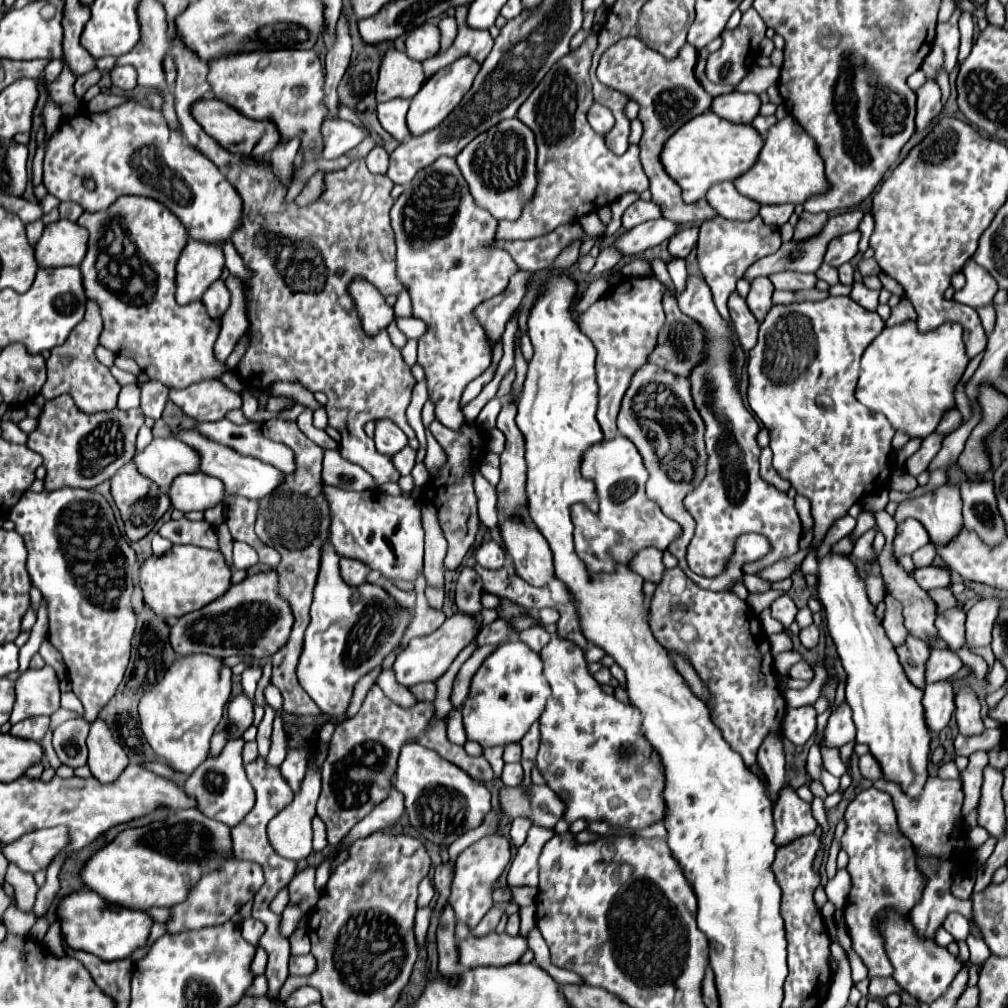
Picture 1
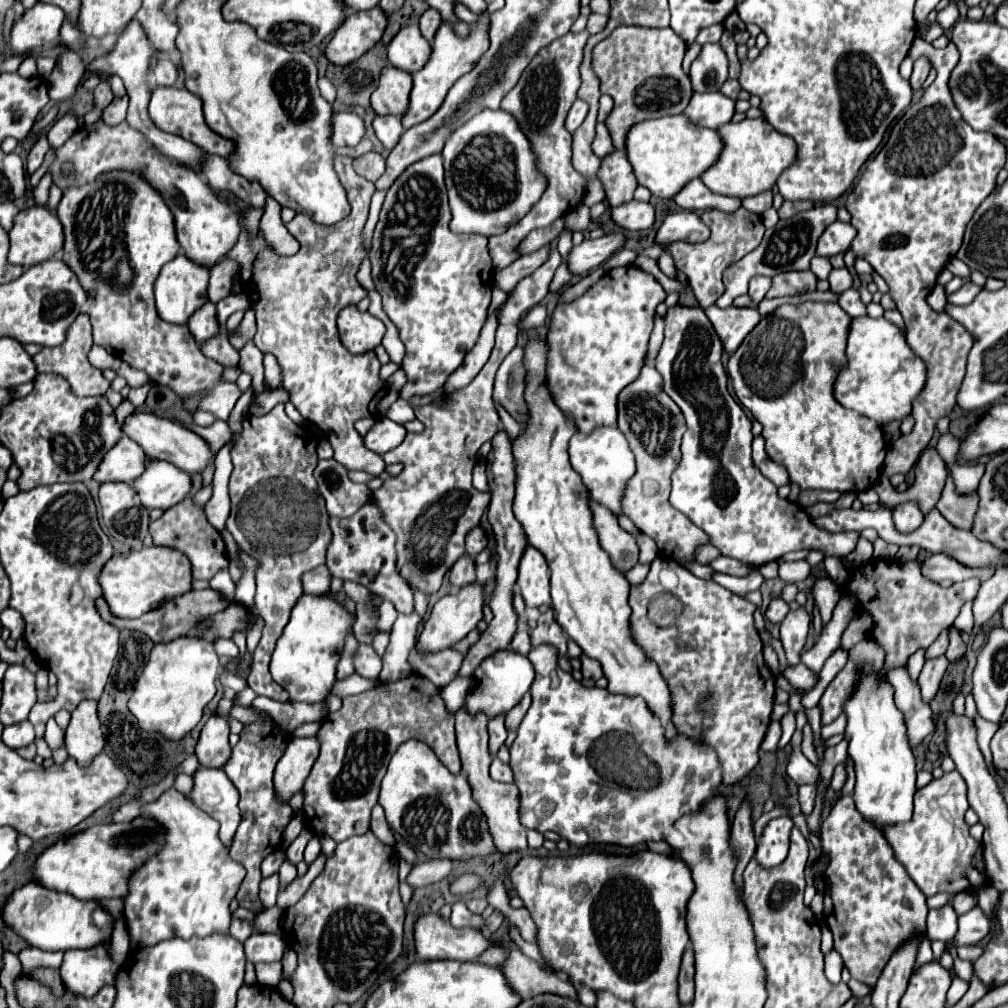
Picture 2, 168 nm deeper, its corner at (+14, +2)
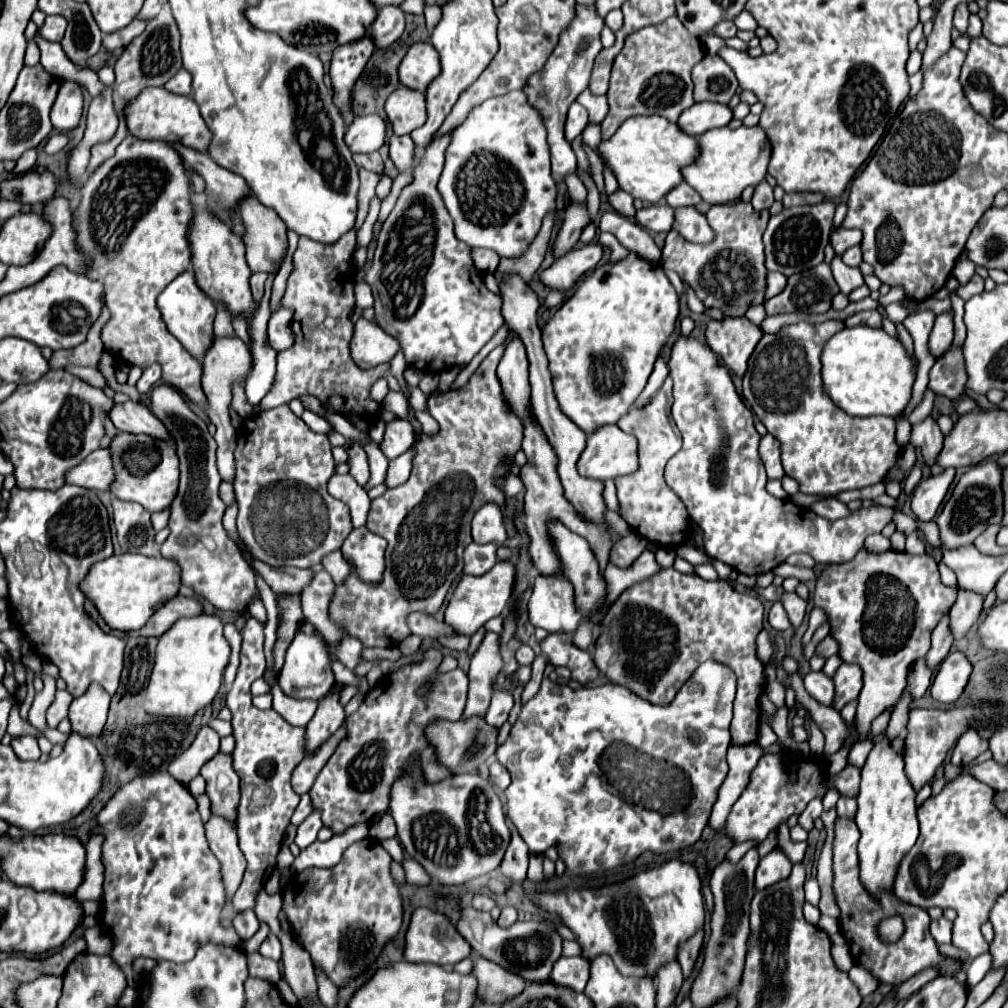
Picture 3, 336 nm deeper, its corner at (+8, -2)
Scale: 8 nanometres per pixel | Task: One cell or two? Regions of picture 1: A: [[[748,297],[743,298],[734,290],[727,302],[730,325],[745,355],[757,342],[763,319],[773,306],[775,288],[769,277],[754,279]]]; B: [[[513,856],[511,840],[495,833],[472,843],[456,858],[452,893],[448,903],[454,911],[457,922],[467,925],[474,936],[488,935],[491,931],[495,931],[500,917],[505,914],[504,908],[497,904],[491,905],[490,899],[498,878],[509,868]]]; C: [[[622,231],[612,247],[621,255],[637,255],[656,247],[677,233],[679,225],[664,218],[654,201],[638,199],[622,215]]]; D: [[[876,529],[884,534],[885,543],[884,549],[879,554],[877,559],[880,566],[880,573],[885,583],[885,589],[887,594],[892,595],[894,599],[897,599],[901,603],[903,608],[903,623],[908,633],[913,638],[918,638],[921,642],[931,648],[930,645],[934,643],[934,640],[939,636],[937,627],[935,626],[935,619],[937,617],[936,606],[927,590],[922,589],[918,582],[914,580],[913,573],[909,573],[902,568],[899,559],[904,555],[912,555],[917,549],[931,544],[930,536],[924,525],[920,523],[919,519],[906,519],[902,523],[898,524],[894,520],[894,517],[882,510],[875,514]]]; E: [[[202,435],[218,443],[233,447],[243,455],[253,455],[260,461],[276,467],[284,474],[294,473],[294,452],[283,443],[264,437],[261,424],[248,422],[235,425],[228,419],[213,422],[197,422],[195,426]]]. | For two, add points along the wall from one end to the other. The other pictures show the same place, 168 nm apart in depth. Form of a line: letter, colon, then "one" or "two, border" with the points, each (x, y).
A: two, border (745, 298), (747, 307), (760, 322)
B: two, border (490, 904), (488, 910), (472, 930)
C: two, border (663, 216), (642, 222), (622, 230)
D: two, border (899, 524), (896, 528), (896, 534), (892, 539), (892, 553), (897, 558)
E: one

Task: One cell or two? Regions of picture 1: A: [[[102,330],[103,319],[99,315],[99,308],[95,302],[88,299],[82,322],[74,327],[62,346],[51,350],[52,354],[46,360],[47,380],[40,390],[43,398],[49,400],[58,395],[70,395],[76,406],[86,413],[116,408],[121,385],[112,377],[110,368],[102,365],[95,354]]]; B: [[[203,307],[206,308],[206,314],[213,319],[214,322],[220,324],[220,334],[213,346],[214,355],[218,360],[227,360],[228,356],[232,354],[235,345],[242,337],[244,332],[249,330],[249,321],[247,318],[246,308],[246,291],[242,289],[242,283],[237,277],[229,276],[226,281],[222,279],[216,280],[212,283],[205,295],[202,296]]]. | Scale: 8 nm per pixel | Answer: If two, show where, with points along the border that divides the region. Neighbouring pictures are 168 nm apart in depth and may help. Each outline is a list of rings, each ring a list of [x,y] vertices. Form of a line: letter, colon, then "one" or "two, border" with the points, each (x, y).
A: one
B: two, border (225, 282), (224, 284), (230, 298), (229, 304), (219, 322)

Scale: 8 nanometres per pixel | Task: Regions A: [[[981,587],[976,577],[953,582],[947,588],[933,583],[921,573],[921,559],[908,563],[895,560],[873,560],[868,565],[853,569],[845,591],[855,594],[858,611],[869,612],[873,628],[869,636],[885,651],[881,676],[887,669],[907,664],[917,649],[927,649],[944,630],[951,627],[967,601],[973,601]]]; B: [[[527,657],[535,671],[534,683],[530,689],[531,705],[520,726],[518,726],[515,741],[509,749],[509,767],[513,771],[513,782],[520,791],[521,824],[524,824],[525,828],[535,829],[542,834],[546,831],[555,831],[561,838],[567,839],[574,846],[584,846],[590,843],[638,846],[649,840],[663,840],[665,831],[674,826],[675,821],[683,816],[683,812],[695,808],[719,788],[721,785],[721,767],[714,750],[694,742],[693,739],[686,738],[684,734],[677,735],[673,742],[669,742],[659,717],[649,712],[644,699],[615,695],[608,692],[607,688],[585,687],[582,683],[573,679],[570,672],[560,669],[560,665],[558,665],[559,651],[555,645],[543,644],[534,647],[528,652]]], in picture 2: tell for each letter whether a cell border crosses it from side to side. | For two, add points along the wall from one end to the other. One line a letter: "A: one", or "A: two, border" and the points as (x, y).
A: one
B: one

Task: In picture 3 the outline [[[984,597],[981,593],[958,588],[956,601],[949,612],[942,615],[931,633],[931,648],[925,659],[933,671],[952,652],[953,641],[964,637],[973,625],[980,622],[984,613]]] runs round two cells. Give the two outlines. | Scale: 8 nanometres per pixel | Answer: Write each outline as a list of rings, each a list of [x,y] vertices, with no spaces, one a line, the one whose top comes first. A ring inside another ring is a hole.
[[[958,588],[956,601],[949,610],[950,628],[955,640],[964,637],[973,625],[980,622],[984,597],[981,593]]]
[[[945,612],[931,633],[931,648],[925,658],[933,671],[937,670],[944,658],[952,652],[953,641],[955,637],[950,628],[949,612]]]

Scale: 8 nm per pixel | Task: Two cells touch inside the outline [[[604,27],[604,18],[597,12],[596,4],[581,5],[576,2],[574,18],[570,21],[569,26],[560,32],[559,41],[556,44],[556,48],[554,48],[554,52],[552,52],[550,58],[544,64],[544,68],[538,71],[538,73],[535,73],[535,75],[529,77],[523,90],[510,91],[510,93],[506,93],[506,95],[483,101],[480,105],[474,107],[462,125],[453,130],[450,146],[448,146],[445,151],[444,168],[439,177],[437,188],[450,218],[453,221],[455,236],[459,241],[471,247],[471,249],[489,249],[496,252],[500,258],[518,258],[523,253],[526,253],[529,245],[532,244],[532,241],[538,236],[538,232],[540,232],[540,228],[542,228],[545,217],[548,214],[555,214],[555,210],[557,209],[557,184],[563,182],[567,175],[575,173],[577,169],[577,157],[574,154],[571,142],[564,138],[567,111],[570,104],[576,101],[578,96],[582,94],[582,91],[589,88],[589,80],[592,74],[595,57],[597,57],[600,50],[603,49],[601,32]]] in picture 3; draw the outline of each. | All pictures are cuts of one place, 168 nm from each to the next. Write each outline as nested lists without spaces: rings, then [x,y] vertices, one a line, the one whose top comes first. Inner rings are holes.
[[[576,2],[574,18],[569,26],[560,32],[554,52],[535,75],[531,75],[523,88],[528,103],[540,111],[547,132],[546,142],[550,150],[551,174],[554,182],[560,184],[577,169],[577,157],[571,142],[564,138],[566,115],[570,104],[576,101],[584,89],[589,88],[595,57],[603,49],[601,32],[605,27],[604,18],[596,10],[596,4],[581,5]]]
[[[524,90],[483,101],[453,130],[437,188],[453,221],[455,236],[468,247],[489,249],[500,258],[520,257],[542,228],[545,217],[555,214],[557,183],[551,174],[550,150],[543,117],[528,103]]]

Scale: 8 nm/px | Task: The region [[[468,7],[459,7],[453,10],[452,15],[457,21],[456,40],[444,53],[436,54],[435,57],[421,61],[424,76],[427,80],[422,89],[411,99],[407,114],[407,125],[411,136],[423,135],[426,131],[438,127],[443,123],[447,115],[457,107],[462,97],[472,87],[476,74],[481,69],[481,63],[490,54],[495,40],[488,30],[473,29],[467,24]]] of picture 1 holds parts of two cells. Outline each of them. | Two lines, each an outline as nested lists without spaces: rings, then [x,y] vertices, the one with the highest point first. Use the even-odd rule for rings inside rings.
[[[459,7],[453,10],[452,15],[457,21],[456,40],[444,53],[436,54],[435,57],[421,61],[424,76],[435,75],[447,65],[454,63],[460,57],[469,56],[476,59],[478,63],[490,54],[495,40],[490,36],[488,30],[473,29],[467,24],[468,7]]]
[[[465,56],[437,71],[435,75],[429,76],[409,105],[406,121],[411,136],[423,135],[426,131],[438,127],[439,123],[443,123],[446,116],[450,115],[462,97],[470,90],[480,69],[481,63],[472,57]]]

